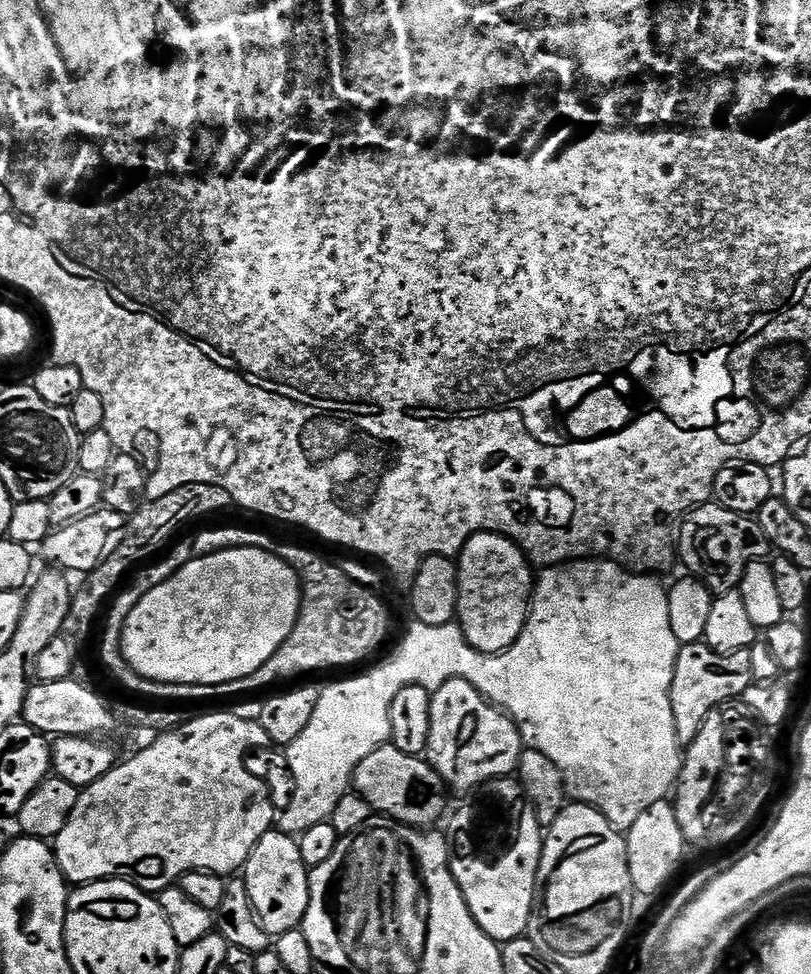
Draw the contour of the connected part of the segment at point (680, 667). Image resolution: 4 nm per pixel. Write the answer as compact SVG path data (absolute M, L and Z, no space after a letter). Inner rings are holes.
M703 642L683 645L674 666L674 682L670 692L671 705L674 706L674 730L681 745L692 744L694 738L698 738L702 722L706 722L708 715L715 708L739 701L752 683L750 651L723 656L710 650Z

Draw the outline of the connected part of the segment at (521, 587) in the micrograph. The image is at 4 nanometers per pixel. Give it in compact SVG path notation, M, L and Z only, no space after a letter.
M479 532L466 542L458 557L456 620L476 650L486 654L506 651L522 634L532 610L534 568L524 551L497 532Z

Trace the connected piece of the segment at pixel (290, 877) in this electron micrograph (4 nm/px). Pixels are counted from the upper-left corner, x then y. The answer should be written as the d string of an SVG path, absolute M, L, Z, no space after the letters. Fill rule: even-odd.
M273 830L254 846L242 869L242 879L260 924L275 938L300 928L310 902L309 869L302 862L300 845L289 833Z

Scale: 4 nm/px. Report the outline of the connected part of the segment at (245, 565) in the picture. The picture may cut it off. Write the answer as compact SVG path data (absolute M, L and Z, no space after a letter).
M227 548L220 552L200 554L197 558L189 558L188 561L173 577L170 577L161 585L154 586L130 611L129 618L125 622L124 630L121 634L120 644L124 657L128 665L138 674L142 674L147 680L154 682L166 682L167 684L197 684L198 686L218 686L222 682L234 682L254 674L254 670L262 670L270 658L290 638L294 626L300 617L300 605L302 603L302 589L300 586L300 576L291 564L286 563L282 558L278 558L274 553L267 552L261 548Z

